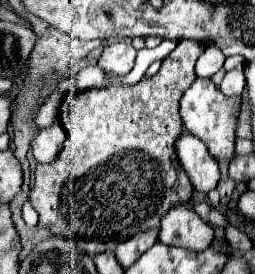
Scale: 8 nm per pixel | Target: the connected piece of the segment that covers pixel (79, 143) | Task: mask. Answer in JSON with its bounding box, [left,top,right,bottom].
[29,38,203,254]

